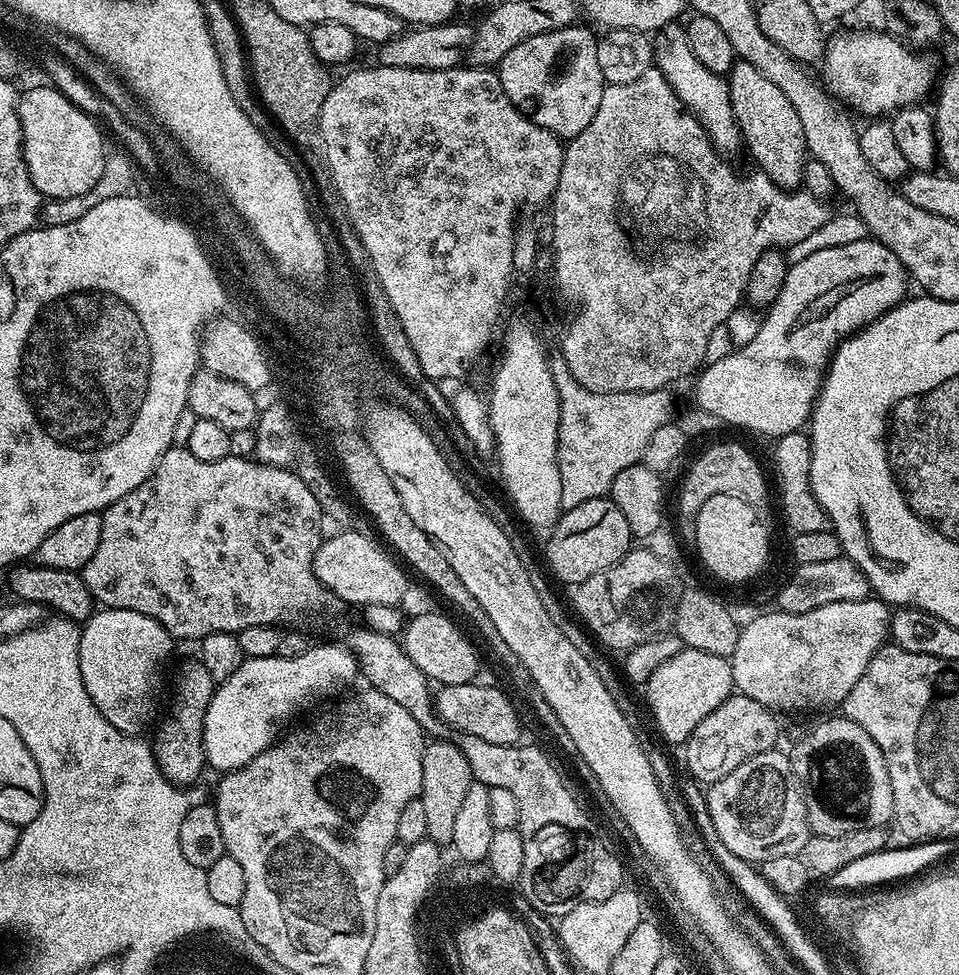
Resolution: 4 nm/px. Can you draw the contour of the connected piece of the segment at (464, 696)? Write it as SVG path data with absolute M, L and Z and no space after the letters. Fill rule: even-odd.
M441 684L435 689L436 714L445 725L464 736L482 738L482 742L494 742L494 746L516 746L520 740L520 716L512 700L500 688L492 684Z

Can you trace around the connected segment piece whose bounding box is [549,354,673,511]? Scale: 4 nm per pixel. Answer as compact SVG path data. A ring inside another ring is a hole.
M556 354L549 359L555 389L559 392L559 450L557 464L562 479L561 507L568 511L582 502L605 497L613 486L619 471L639 463L655 430L671 421L672 398L667 389L658 391L630 391L629 393L598 394L586 390L566 366L564 357Z

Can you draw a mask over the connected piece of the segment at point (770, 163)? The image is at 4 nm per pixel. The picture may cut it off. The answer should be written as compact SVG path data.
M741 60L733 64L727 81L741 141L756 162L755 167L784 191L797 189L803 183L808 155L802 122L789 98L761 71Z

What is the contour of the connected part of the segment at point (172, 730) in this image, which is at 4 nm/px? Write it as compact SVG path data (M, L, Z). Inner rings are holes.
M199 659L188 660L176 672L176 685L172 688L172 705L164 721L156 728L156 737L151 737L152 753L156 765L166 774L170 783L177 786L192 786L203 772L206 772L204 758L204 719L210 700L218 687L210 678L210 670Z

